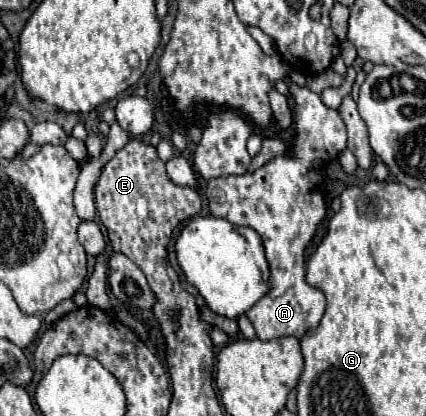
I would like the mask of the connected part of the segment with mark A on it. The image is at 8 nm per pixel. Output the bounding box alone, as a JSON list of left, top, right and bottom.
[207,80,347,340]

